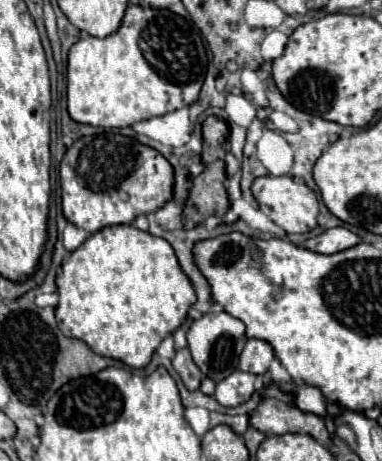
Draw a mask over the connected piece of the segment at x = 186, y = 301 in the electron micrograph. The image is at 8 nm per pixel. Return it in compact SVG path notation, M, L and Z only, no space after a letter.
M115 225L89 235L89 239L71 253L63 263L63 273L57 277L59 305L55 309L59 329L67 337L83 339L97 355L123 361L133 369L147 367L159 343L171 335L187 317L197 295L183 273L177 255L169 241L139 231L133 225Z

